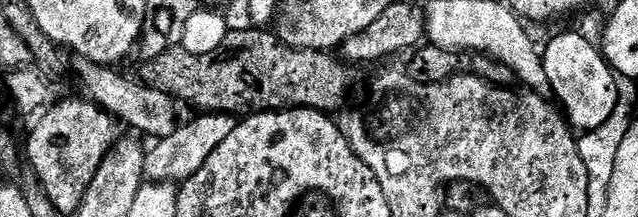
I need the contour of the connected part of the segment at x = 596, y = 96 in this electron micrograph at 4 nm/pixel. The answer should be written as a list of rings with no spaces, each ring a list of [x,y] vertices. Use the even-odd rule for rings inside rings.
[[[562,33],[551,39],[542,51],[544,73],[548,76],[553,96],[562,103],[561,108],[571,126],[581,132],[594,131],[611,118],[622,101],[617,74],[607,64],[601,48],[578,33]]]

